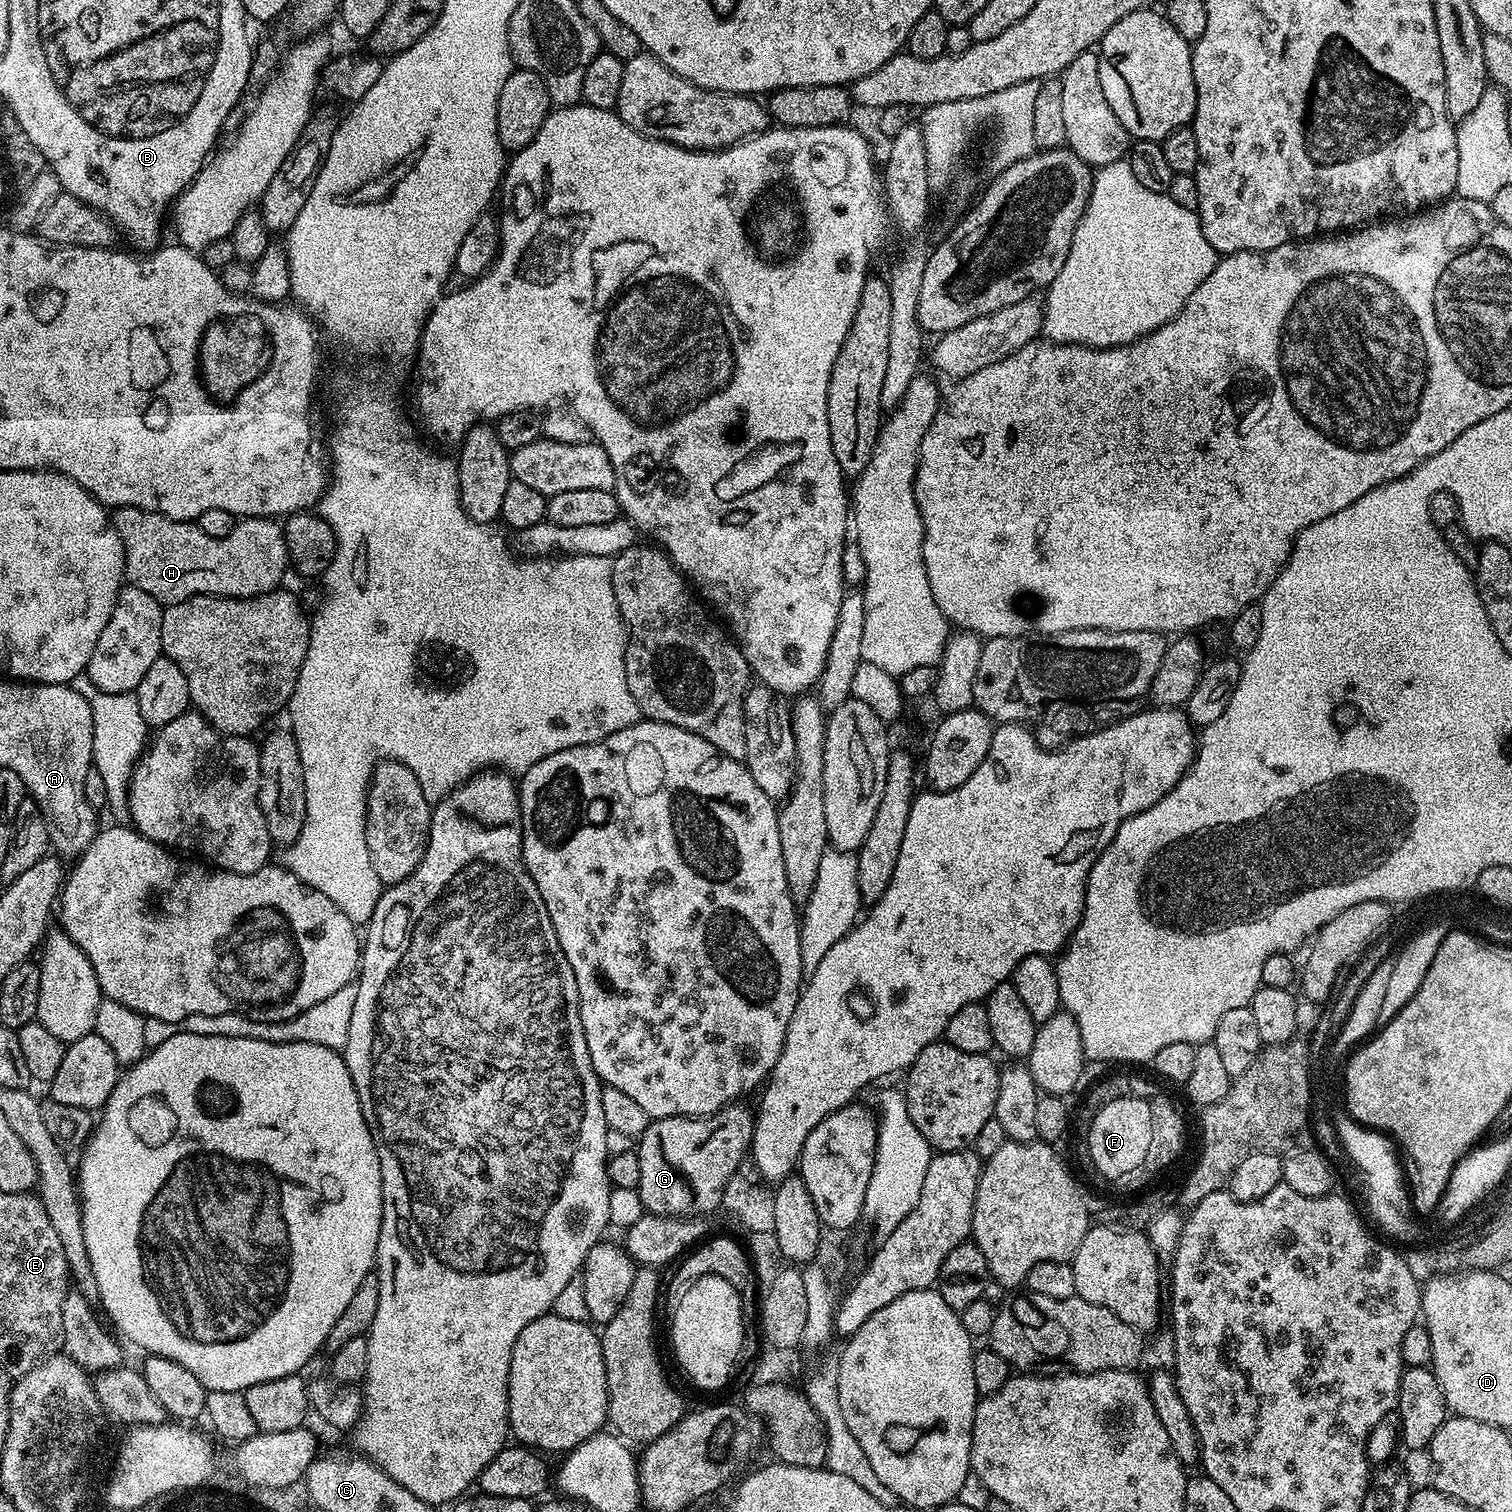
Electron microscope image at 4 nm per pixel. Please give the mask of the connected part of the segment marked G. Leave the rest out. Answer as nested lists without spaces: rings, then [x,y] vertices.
[[[733,1102],[727,1104],[724,1108],[719,1108],[717,1112],[711,1112],[708,1116],[667,1116],[661,1120],[653,1119],[646,1126],[646,1130],[638,1137],[638,1143],[635,1145],[634,1151],[638,1154],[640,1165],[642,1166],[642,1182],[639,1186],[640,1200],[644,1203],[645,1209],[648,1212],[653,1212],[659,1216],[703,1216],[707,1217],[708,1212],[712,1212],[721,1207],[723,1202],[723,1190],[730,1178],[736,1172],[741,1171],[740,1164],[749,1155],[752,1146],[752,1135],[754,1134],[754,1126],[756,1125],[756,1118],[753,1109],[747,1108],[744,1102]]]

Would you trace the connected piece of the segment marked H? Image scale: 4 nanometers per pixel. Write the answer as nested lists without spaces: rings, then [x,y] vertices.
[[[141,508],[115,509],[111,513],[110,519],[112,525],[116,527],[118,538],[122,538],[122,546],[124,547],[124,574],[127,583],[138,590],[146,590],[146,594],[150,594],[150,598],[154,598],[162,606],[189,600],[191,596],[233,596],[234,598],[242,598],[243,596],[261,596],[267,592],[275,592],[281,587],[280,579],[283,578],[284,571],[287,573],[290,568],[283,527],[272,518],[254,516],[241,519],[237,523],[236,528],[230,534],[226,534],[226,538],[210,538],[210,534],[203,532],[199,523],[187,520],[175,520],[169,516],[163,516],[157,512],[142,510]]]

